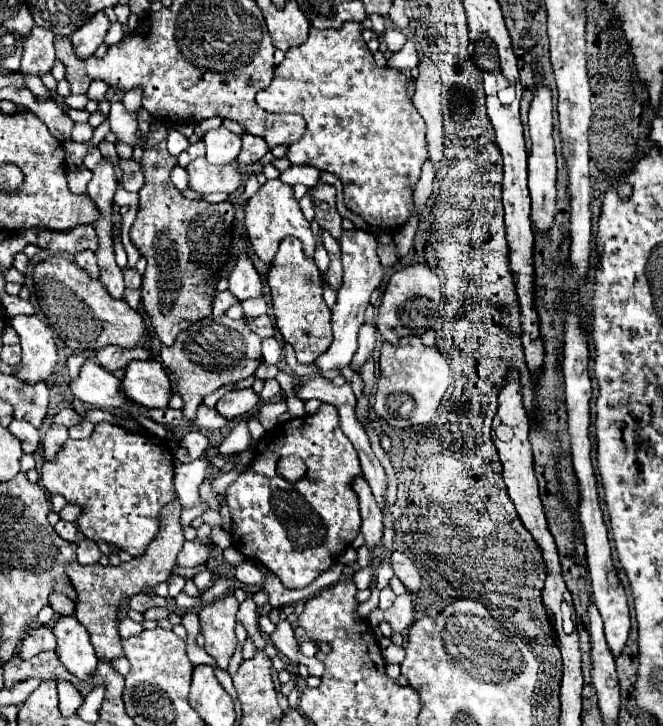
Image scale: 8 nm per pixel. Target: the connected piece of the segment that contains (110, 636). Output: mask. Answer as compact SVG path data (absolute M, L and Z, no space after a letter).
M174 501L174 503L168 503L166 507L162 507L162 511L160 511L160 533L146 547L144 555L136 557L136 561L130 559L128 563L120 563L118 567L114 567L114 565L102 567L100 563L84 567L76 561L68 565L66 573L68 573L72 585L76 587L76 593L78 593L76 619L88 629L90 643L94 645L96 655L100 659L114 661L114 659L124 655L122 643L120 643L122 639L118 635L120 603L138 595L138 593L154 595L154 587L162 581L168 581L170 569L176 563L176 555L180 553L182 543L184 543L184 533L182 533L182 527L180 527L180 503Z

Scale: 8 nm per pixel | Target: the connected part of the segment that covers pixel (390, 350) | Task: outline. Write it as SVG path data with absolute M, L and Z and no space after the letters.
M404 335L398 345L384 343L380 353L380 379L376 387L374 411L392 427L412 427L422 423L432 423L438 405L448 391L452 381L452 369L448 359L436 349L426 347L416 335Z

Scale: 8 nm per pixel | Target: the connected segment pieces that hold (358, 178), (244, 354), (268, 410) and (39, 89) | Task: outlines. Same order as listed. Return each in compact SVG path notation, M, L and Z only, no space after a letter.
M344 23L344 27L340 27L340 29L326 29L326 31L320 31L320 29L312 27L306 43L302 43L300 47L290 47L286 51L286 59L276 67L274 79L272 79L270 87L256 95L256 103L264 111L268 111L268 113L298 113L298 115L302 115L306 119L306 133L304 133L304 137L300 141L296 141L292 147L288 147L288 155L286 157L290 159L292 165L312 165L312 167L316 167L320 171L334 173L342 181L342 185L344 185L344 195L346 195L344 203L346 203L346 207L352 213L360 215L368 225L376 225L376 227L382 227L382 229L398 229L398 227L402 227L408 221L408 217L412 213L412 207L414 207L414 203L412 203L412 189L414 189L414 185L420 179L422 163L428 159L426 125L424 125L422 115L416 111L416 107L412 105L412 101L406 95L406 87L408 87L406 75L402 71L398 71L398 69L378 67L374 63L372 51L368 49L366 41L362 39L362 29L364 27L360 23Z
M226 315L206 317L196 321L188 331L182 331L172 347L162 347L160 359L170 371L176 391L184 397L184 415L194 417L204 395L214 393L222 385L234 385L256 373L262 363L260 337L252 333L244 319L234 321Z
M278 401L278 403L264 403L260 409L258 409L258 419L260 423L264 425L266 431L270 431L276 423L278 423L278 417L286 413L286 403L284 401Z
M28 75L28 77L26 77L26 85L28 85L28 89L30 89L30 91L32 91L36 97L50 99L50 91L48 91L48 87L42 83L42 79L40 79L40 77Z

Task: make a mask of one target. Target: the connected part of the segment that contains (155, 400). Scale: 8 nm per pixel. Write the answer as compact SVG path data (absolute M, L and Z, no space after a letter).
M156 359L132 361L122 379L122 391L148 409L168 409L172 399L172 381Z

